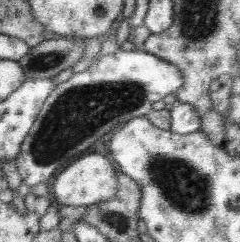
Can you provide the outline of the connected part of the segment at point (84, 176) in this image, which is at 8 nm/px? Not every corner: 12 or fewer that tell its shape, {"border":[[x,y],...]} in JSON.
{"border":[[86,152],[49,181],[60,206],[116,195],[110,158]]}

